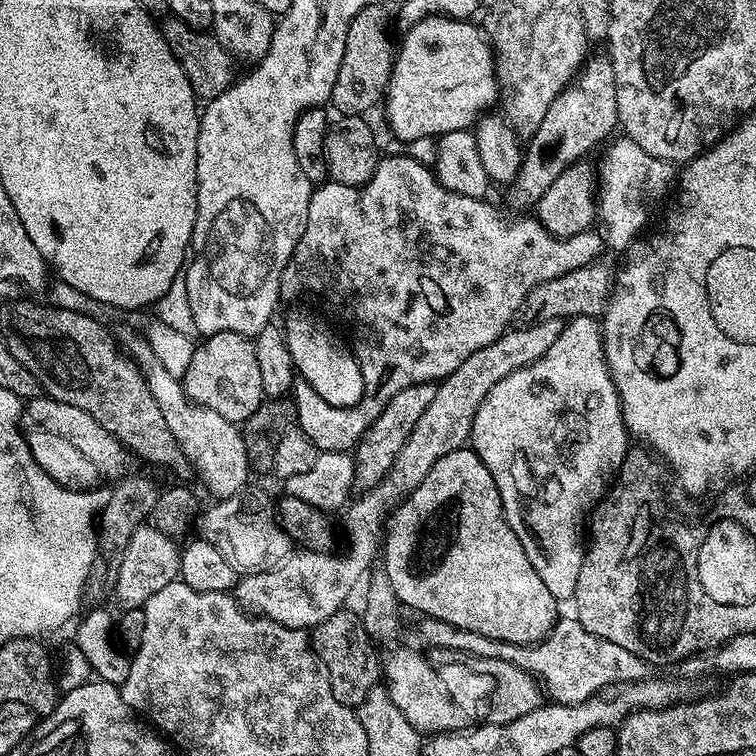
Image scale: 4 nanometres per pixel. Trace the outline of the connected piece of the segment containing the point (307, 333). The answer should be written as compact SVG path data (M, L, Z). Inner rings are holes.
M292 312L282 324L284 340L289 346L290 358L299 379L310 382L318 394L335 408L353 408L362 398L364 383L356 353L344 344L312 312Z

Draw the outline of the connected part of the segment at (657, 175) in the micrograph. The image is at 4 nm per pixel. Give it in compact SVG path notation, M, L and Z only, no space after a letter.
M627 138L619 139L613 139L603 149L604 157L600 160L598 220L601 225L604 223L602 235L607 247L627 250L645 231L643 228L647 226L648 219L652 216L652 207L667 194L668 187L669 192L673 187L674 168L669 161L654 158L654 154L646 154L646 150L638 146L638 142Z

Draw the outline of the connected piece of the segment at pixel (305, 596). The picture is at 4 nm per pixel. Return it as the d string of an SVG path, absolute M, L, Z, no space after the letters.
M551 320L519 326L520 328L513 327L503 332L494 342L490 342L490 346L482 346L482 350L470 354L470 358L466 358L466 362L462 362L462 366L458 366L454 374L436 384L436 393L430 406L426 406L422 418L418 418L414 430L410 430L406 446L398 450L398 458L394 458L384 480L360 494L364 496L357 495L347 505L343 515L345 514L344 532L348 535L348 549L344 556L336 556L335 551L314 553L296 550L278 568L240 576L234 589L240 607L257 618L273 620L287 628L305 630L315 628L326 618L330 618L330 614L341 611L347 605L344 603L355 590L356 583L360 579L363 581L366 573L373 567L372 559L375 556L377 559L378 545L382 540L382 525L390 511L412 489L420 485L426 474L430 474L430 466L434 466L438 458L446 458L446 454L465 447L471 441L474 414L478 414L478 406L482 406L486 394L490 394L492 387L502 382L502 378L506 378L506 374L510 374L515 368L530 366L538 358L542 358L542 354L546 354L546 350L554 346L564 325L563 320Z

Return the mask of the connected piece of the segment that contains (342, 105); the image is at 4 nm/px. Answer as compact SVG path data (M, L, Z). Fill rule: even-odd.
M381 3L374 6L363 7L351 20L350 28L346 34L346 47L343 51L342 66L339 67L338 76L335 78L334 90L331 91L331 107L335 107L339 115L358 116L365 115L367 111L387 93L389 78L392 76L392 66L395 60L396 48L394 40L389 34L390 18L387 10Z

